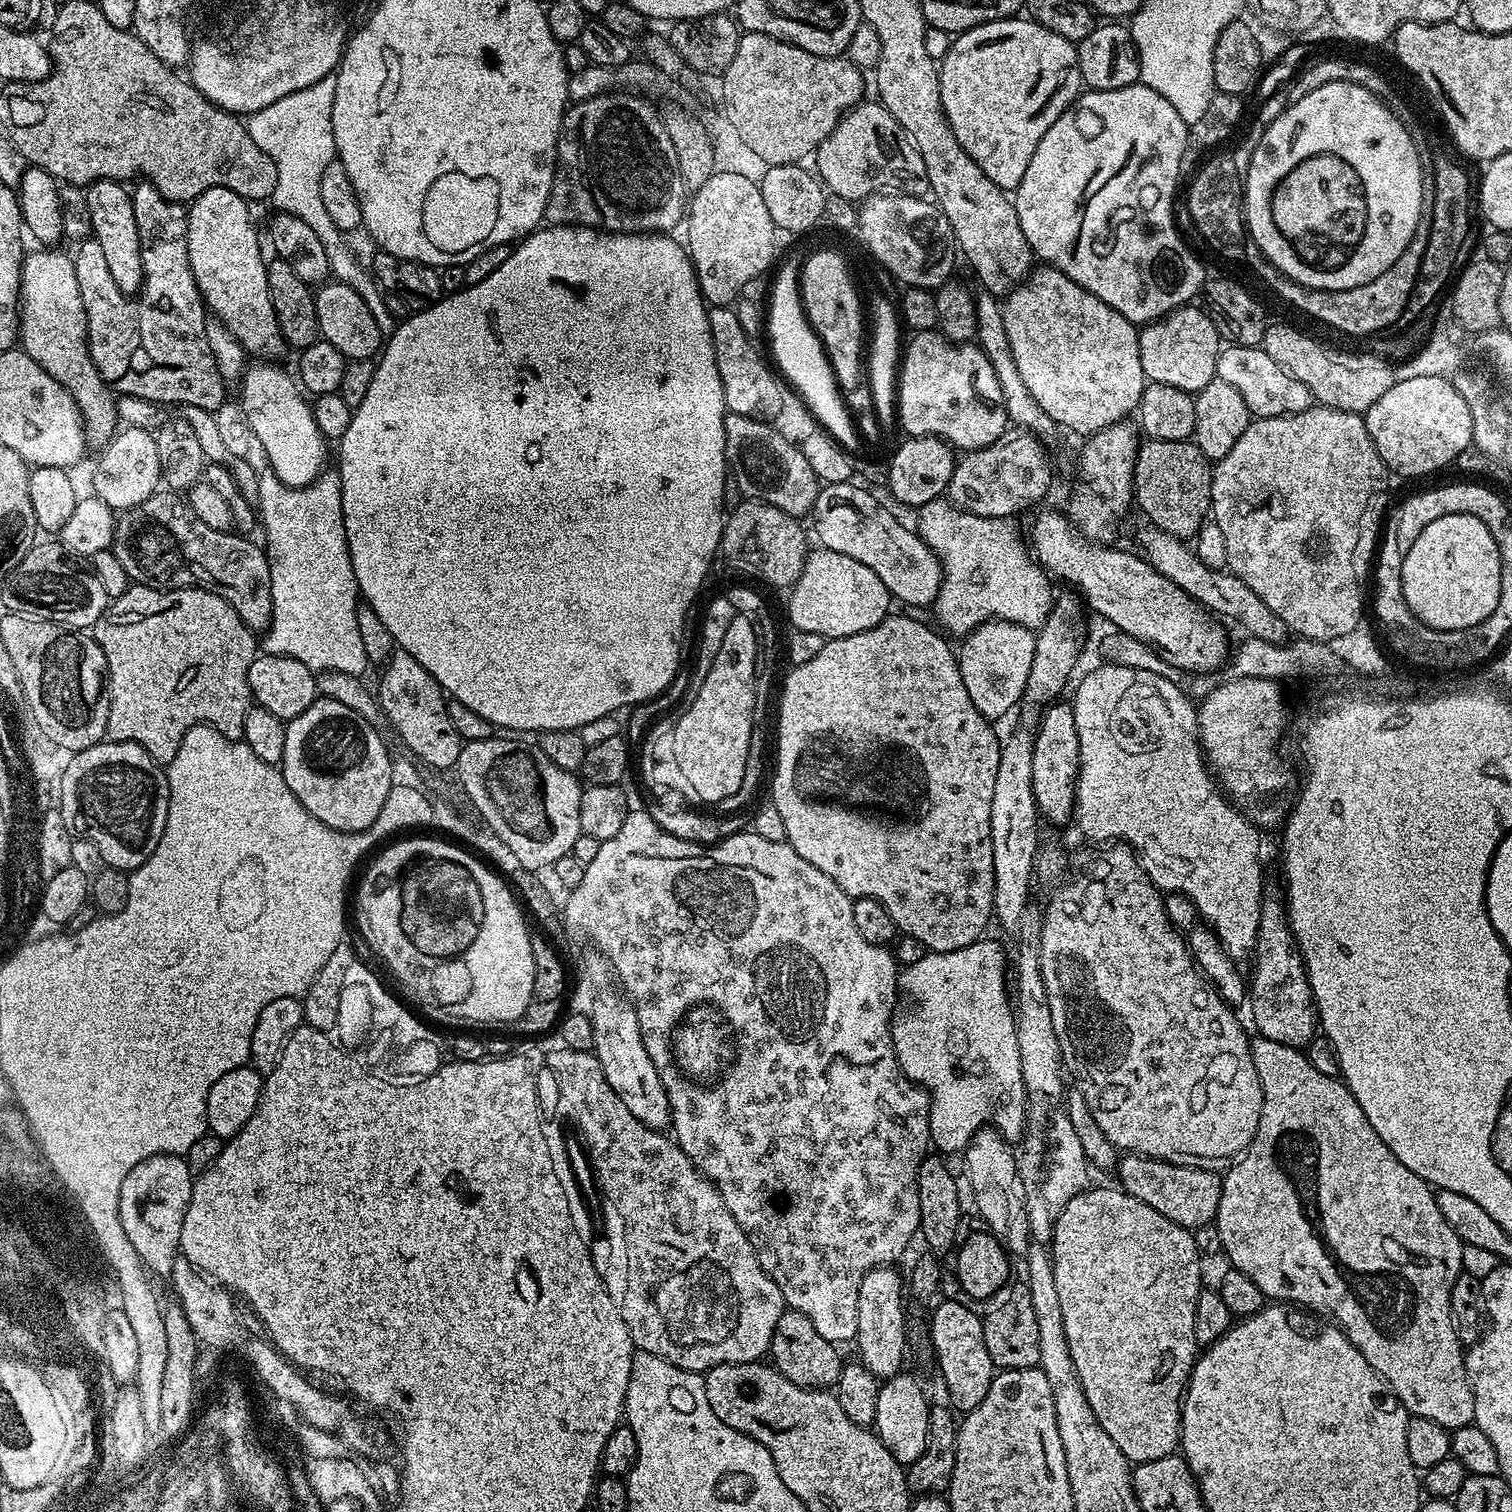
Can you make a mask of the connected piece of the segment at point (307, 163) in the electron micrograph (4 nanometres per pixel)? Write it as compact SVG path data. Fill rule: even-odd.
M335 75L327 76L314 82L314 86L306 86L306 90L298 90L294 94L286 94L286 98L278 98L278 102L270 102L270 106L253 112L251 116L247 117L248 133L250 138L254 138L254 142L258 142L258 146L263 152L270 154L270 158L274 158L274 166L278 168L278 180L270 197L271 203L276 203L275 207L281 212L294 214L294 218L302 218L302 222L306 222L306 226L310 226L310 230L314 230L314 234L318 234L322 247L326 249L331 275L339 283L353 288L362 298L362 302L366 302L366 306L370 306L370 314L374 314L374 322L378 322L378 330L381 334L391 334L396 331L398 320L397 317L390 314L390 310L386 310L385 293L376 280L371 277L371 273L365 268L365 265L363 268L356 261L355 256L348 249L347 242L344 241L347 240L345 233L341 232L338 226L334 226L334 218L330 218L326 206L322 206L322 170L326 170L326 166L330 166L330 162L337 159L334 126L332 125L335 85Z

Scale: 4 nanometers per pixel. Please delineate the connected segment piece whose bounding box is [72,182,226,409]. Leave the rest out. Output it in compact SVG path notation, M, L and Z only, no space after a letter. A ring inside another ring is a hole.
M147 182L137 183L131 189L132 205L134 206L134 218L138 222L138 230L145 236L153 236L152 252L150 256L150 264L156 267L156 276L164 285L160 288L160 304L147 304L144 300L136 300L140 298L129 298L125 292L120 289L114 282L114 278L110 275L110 270L106 266L106 257L102 254L102 246L98 246L98 242L94 238L83 240L81 244L75 245L74 255L72 261L74 262L74 274L78 278L78 290L82 298L82 306L86 310L86 330L88 331L88 353L94 362L94 366L98 370L98 374L105 382L108 383L109 388L115 390L120 396L137 396L140 399L151 400L159 406L165 404L180 404L180 406L187 406L193 404L196 407L206 407L207 404L212 404L217 409L221 403L226 400L226 383L223 378L219 376L218 366L215 364L215 354L211 352L210 345L206 340L206 330L210 326L209 321L204 321L206 317L206 305L200 299L200 291L194 282L194 274L188 265L188 257L184 251L184 235L188 229L188 214L185 205L180 202L173 202L165 200L164 196L154 187L154 185Z

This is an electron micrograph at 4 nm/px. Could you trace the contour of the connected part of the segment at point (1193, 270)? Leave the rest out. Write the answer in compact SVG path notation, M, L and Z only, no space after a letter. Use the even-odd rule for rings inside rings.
M1137 82L1130 86L1122 86L1118 90L1085 91L1071 108L1060 115L1058 122L1054 122L1054 126L1046 130L1042 142L1038 142L1038 150L1034 150L1034 158L1030 158L1030 166L1026 166L1026 174L1022 174L1022 182L1014 189L1016 213L1020 225L1027 231L1033 253L1039 259L1041 256L1044 259L1041 261L1045 265L1066 274L1066 278L1090 290L1094 298L1102 298L1106 306L1118 310L1118 314L1122 314L1130 323L1137 326L1150 324L1153 320L1160 320L1168 315L1169 312L1175 312L1177 308L1191 305L1195 301L1192 299L1195 296L1197 299L1201 295L1206 283L1204 268L1200 265L1199 258L1184 245L1184 240L1176 229L1176 216L1172 213L1172 203L1176 200L1176 183L1182 179L1180 163L1182 150L1186 150L1189 127L1182 114L1178 114L1178 110L1174 110L1174 106L1170 106L1170 102L1166 102L1166 98L1158 94L1158 90L1150 90L1150 86L1145 84Z

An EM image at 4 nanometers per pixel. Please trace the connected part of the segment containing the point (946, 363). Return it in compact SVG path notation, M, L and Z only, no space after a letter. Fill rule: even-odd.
M939 331L917 332L911 337L913 340L907 341L906 347L902 352L902 363L898 369L898 424L899 427L905 428L908 436L937 436L938 439L944 440L952 445L953 449L959 450L961 453L977 452L979 448L990 446L1003 436L1009 427L1010 421L1006 414L1006 406L1002 398L1002 386L998 386L998 374L994 374L994 366L990 366L990 358L986 358L986 354L975 343L953 344L947 340L945 336L941 336Z

